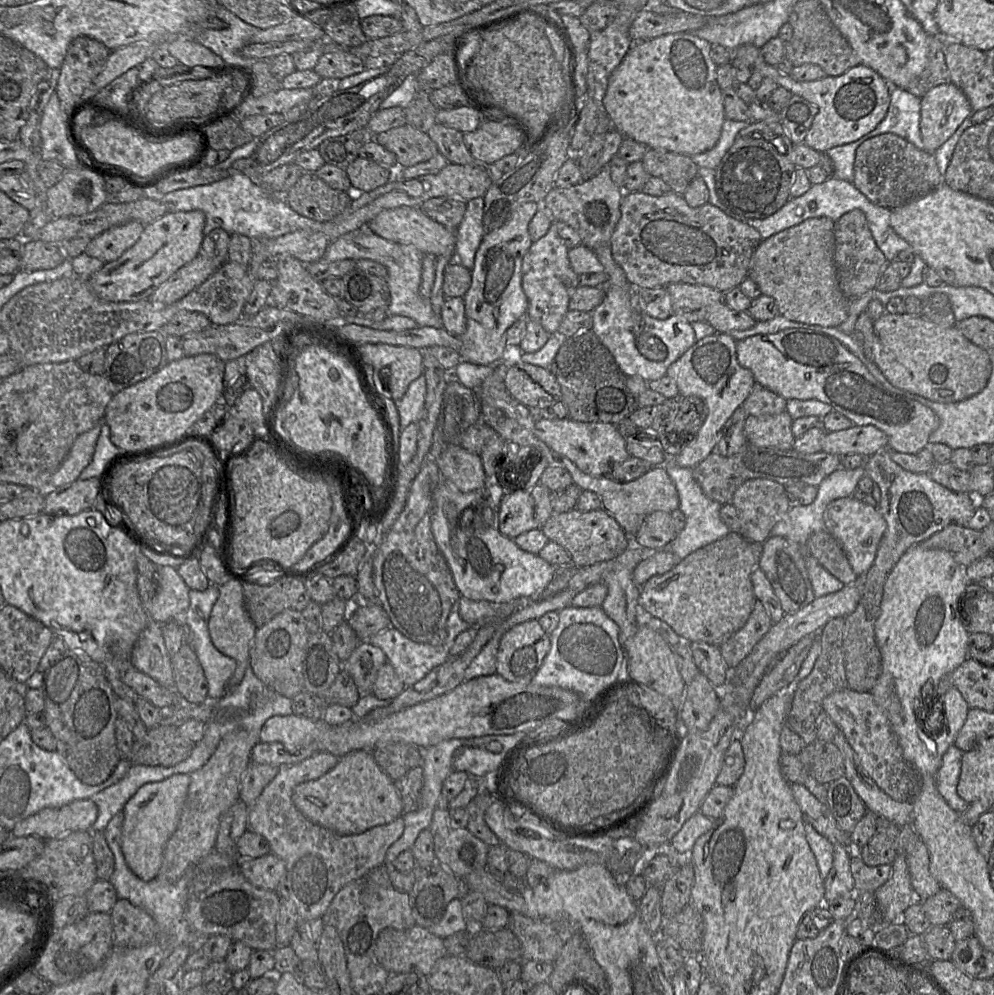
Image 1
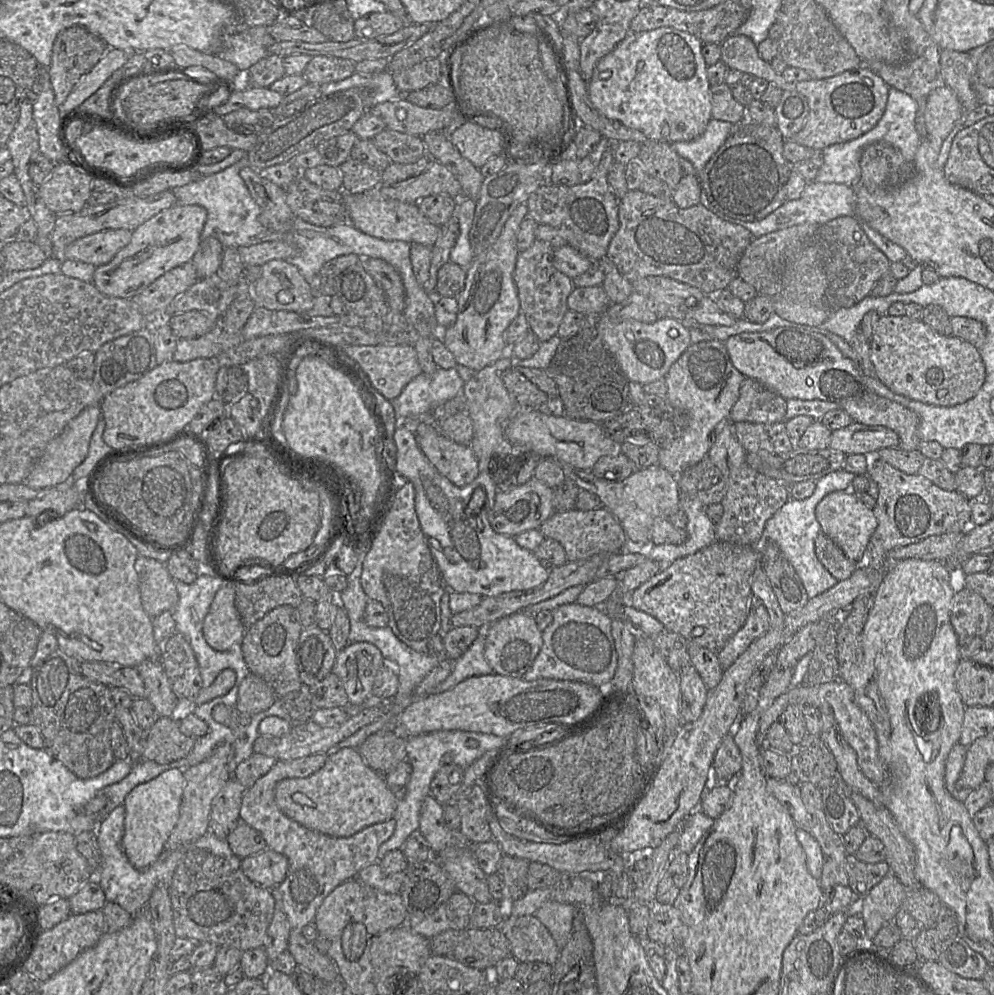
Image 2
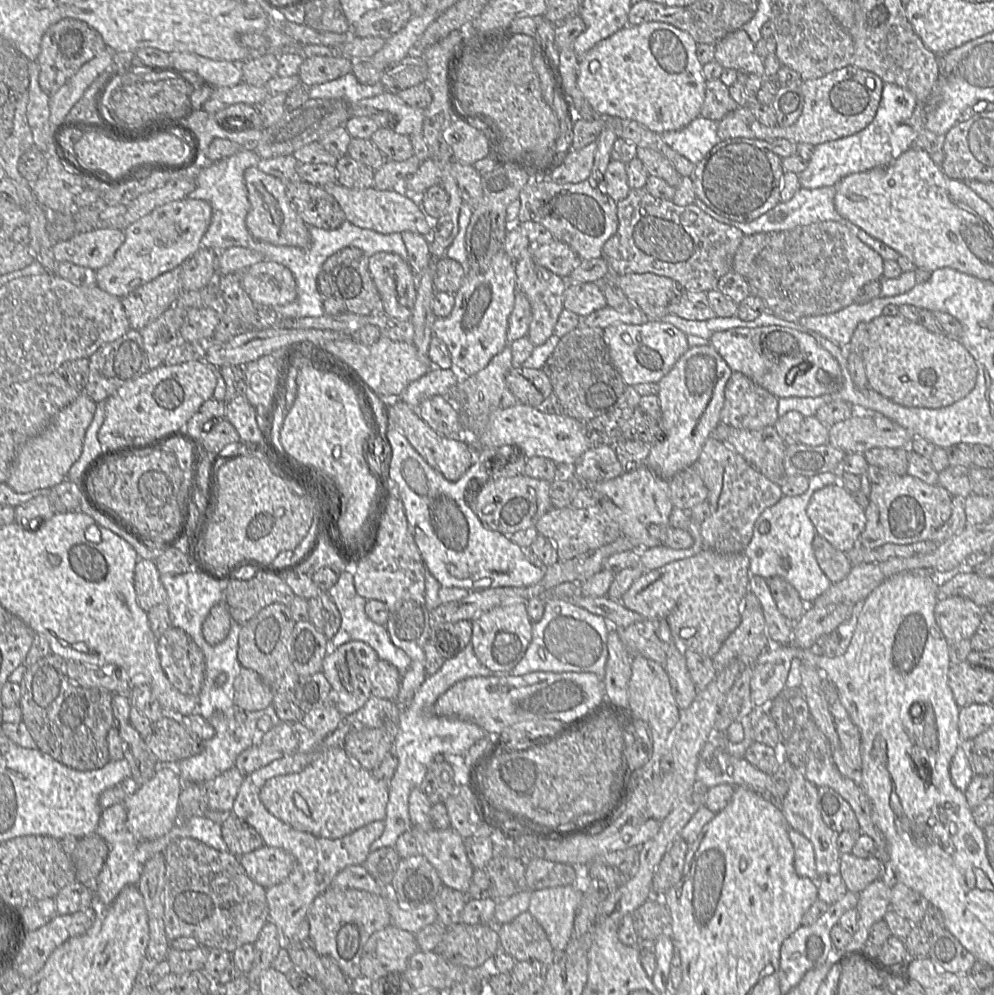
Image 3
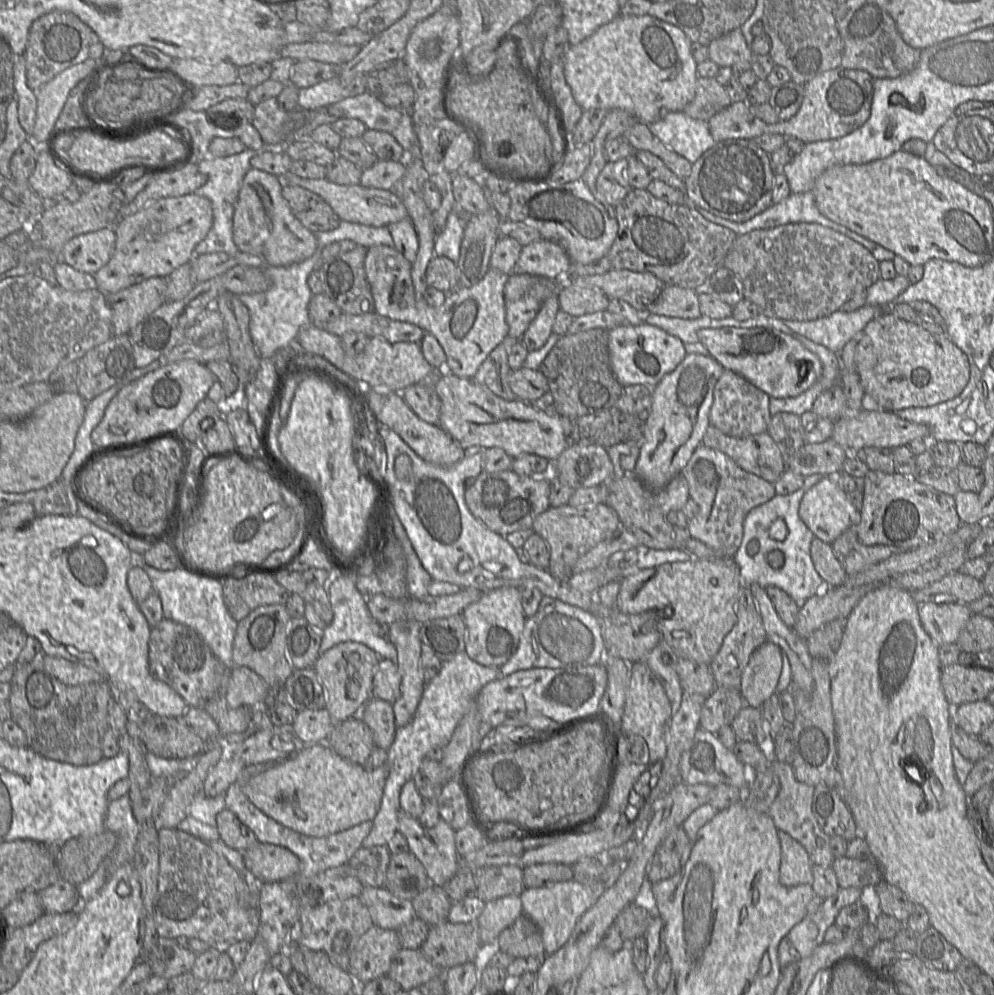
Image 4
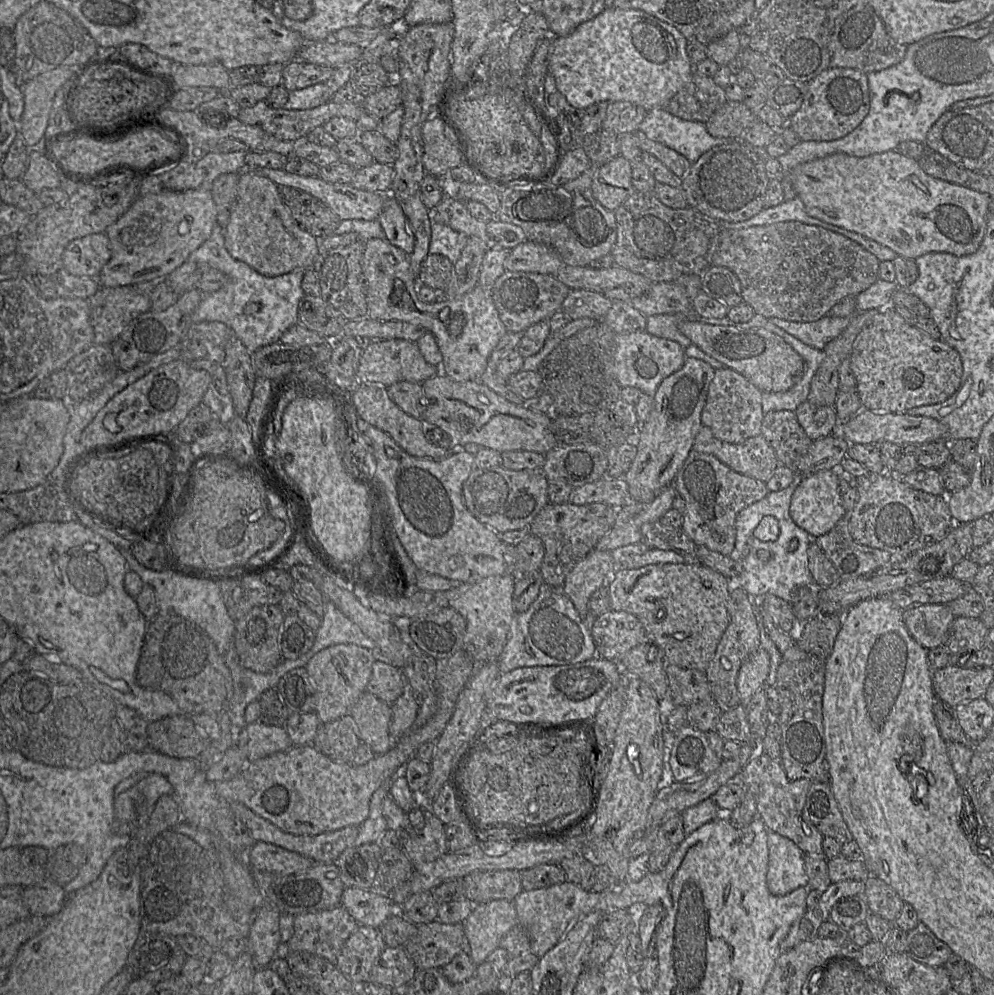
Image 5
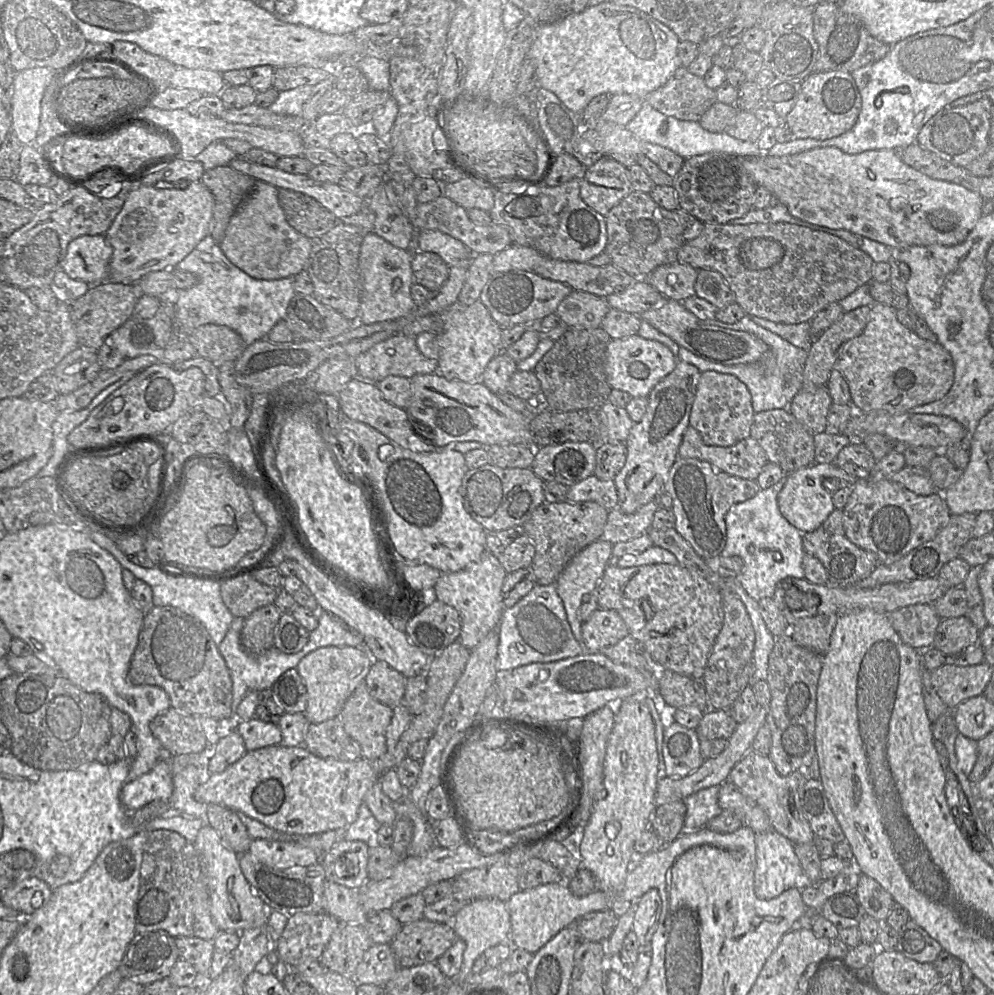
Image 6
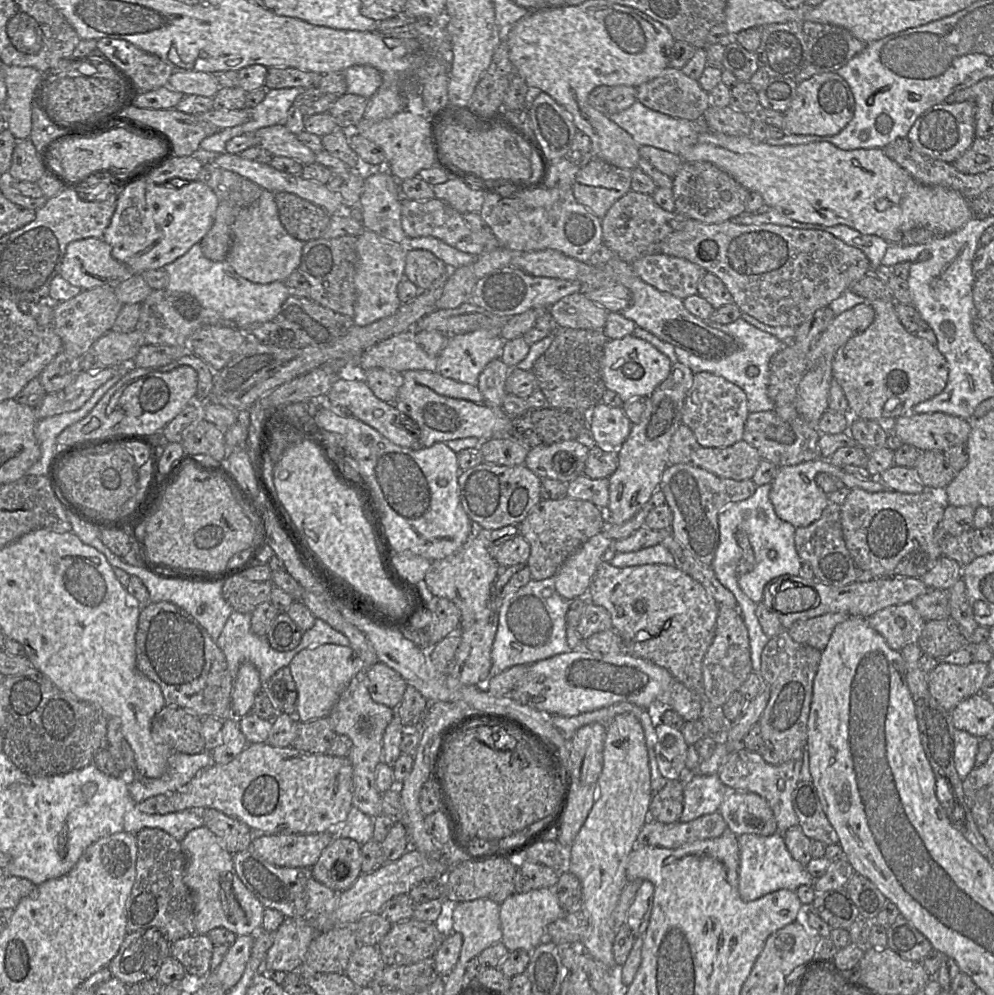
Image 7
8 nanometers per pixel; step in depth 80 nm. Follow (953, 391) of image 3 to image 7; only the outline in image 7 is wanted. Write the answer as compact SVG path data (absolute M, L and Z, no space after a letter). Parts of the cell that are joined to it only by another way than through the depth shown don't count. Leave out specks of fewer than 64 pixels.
M868 300L867 303L874 309L874 319L863 332L850 338L835 353L832 360L832 377L845 394L852 418L878 420L908 415L915 405L943 391L948 381L948 363L935 345L903 327L895 312L895 303L884 300Z

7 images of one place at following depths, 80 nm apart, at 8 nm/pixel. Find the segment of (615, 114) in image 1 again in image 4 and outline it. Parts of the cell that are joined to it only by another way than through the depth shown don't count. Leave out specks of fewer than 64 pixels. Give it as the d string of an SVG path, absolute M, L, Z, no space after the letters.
M619 14L599 27L577 45L570 45L563 54L564 75L572 95L583 110L614 108L634 115L639 122L651 124L666 112L681 112L695 97L698 79L697 63L691 53L692 41L678 27L650 15Z

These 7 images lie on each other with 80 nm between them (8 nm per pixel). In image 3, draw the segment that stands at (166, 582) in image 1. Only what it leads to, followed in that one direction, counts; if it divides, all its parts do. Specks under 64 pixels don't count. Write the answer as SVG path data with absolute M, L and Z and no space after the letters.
M142 559L137 562L134 570L134 588L137 602L145 612L167 601L167 593L154 560Z

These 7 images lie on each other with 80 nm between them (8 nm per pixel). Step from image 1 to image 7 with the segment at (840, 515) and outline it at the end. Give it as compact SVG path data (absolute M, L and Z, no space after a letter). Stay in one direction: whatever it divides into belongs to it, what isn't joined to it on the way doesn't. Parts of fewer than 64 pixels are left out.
M826 459L811 460L796 465L782 466L778 468L776 476L771 484L769 493L770 501L777 516L795 528L806 527L819 519L823 510L829 504L828 495L816 484L815 477L818 473L827 473L840 479L844 487L849 489L862 489L867 492L882 492L887 490L877 478L860 480L843 471L842 468L834 466Z

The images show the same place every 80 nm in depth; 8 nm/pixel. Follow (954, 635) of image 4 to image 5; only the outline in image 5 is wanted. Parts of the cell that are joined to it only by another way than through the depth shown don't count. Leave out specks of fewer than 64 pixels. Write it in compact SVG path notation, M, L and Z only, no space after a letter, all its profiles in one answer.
M946 604L916 605L903 610L902 617L912 638L927 650L945 644L956 618Z

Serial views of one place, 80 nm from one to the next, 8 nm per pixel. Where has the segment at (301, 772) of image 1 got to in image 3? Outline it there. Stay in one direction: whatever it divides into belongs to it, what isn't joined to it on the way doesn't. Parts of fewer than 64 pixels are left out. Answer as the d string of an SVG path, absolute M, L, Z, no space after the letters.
M315 751L284 755L244 776L231 811L240 820L252 826L260 834L265 845L283 849L295 859L294 869L287 879L266 889L269 907L268 921L272 921L276 925L284 945L297 938L299 925L306 919L314 899L331 887L334 877L344 868L351 865L362 865L371 852L371 844L382 835L385 829L384 820L377 820L341 838L317 837L293 828L265 808L259 796L264 784L275 776L303 771L316 757L317 752Z

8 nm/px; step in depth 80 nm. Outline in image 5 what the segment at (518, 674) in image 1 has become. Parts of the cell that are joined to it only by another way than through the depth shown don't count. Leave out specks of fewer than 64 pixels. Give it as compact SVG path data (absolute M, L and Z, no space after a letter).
M508 572L502 575L489 576L479 582L471 584L454 583L450 590L439 591L445 593L449 601L449 607L456 610L465 619L466 632L463 638L462 649L464 649L476 663L497 662L503 652L509 639L512 620L516 614L513 606L514 586L515 577L512 573Z

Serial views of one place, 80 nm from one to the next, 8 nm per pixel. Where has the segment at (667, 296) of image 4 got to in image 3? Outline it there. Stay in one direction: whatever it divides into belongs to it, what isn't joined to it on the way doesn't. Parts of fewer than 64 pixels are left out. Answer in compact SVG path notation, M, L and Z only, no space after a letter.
M684 291L678 301L668 307L668 314L673 314L687 320L705 321L716 317L711 308L706 292Z

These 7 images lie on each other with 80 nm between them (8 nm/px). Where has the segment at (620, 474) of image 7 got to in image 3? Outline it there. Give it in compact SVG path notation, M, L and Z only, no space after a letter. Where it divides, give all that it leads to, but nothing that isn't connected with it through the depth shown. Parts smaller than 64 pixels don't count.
M711 344L689 348L658 382L657 397L664 439L650 447L645 465L657 476L669 480L693 465L715 427L720 423L724 391L731 368Z

